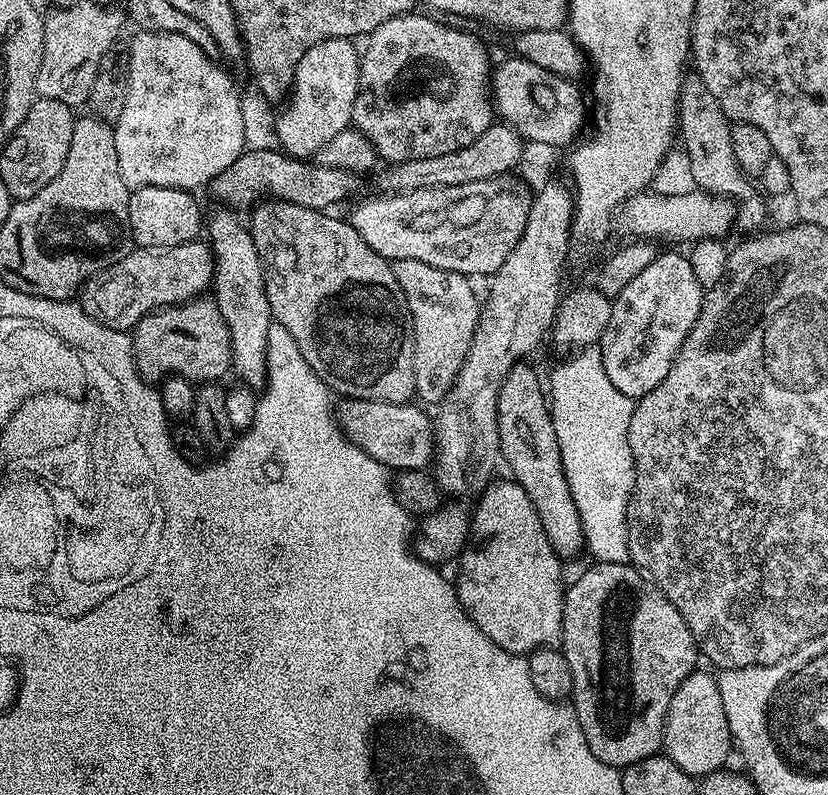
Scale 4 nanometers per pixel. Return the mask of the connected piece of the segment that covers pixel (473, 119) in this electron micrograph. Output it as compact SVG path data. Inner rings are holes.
M413 10L402 16L391 16L373 32L367 33L368 45L362 48L360 58L364 96L359 98L364 108L352 108L352 124L370 138L381 161L386 162L390 156L396 156L393 164L397 164L402 162L400 156L408 156L408 152L416 152L416 158L424 158L424 152L444 154L444 148L452 148L456 152L456 144L470 146L468 140L474 142L472 136L478 138L478 134L485 132L493 123L494 105L488 87L494 64L488 61L487 46L474 33L451 28L440 20L443 19ZM416 76L428 76L428 84L424 84L424 80L416 80ZM412 84L416 84L416 88L428 88L432 96L420 96L416 104L400 104L400 100L404 100L404 88L412 88Z

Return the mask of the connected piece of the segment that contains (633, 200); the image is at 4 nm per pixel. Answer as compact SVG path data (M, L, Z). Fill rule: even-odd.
M645 190L632 196L622 205L624 224L631 235L649 242L660 240L711 240L727 237L727 232L737 223L737 205L723 196L713 196L699 190L691 190L683 196L676 192L673 196L663 196L660 192Z

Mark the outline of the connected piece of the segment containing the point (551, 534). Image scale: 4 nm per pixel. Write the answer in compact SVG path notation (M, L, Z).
M521 362L514 365L510 374L506 374L506 382L502 382L502 390L498 390L498 438L500 439L500 455L503 463L508 463L511 479L530 494L530 502L534 502L534 510L538 510L538 518L542 518L542 530L546 530L546 538L550 538L550 546L557 556L567 558L584 548L584 532L580 529L578 506L574 506L574 498L566 480L558 434L554 430L552 410L546 388L540 385L540 376L528 365Z

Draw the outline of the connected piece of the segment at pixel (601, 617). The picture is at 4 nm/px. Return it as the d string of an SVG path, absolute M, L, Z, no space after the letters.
M593 563L591 567L573 584L571 581L564 594L562 651L572 675L570 704L590 750L594 750L594 758L623 770L661 751L670 698L674 698L674 690L682 686L684 679L697 671L698 649L682 614L643 572L631 563Z

